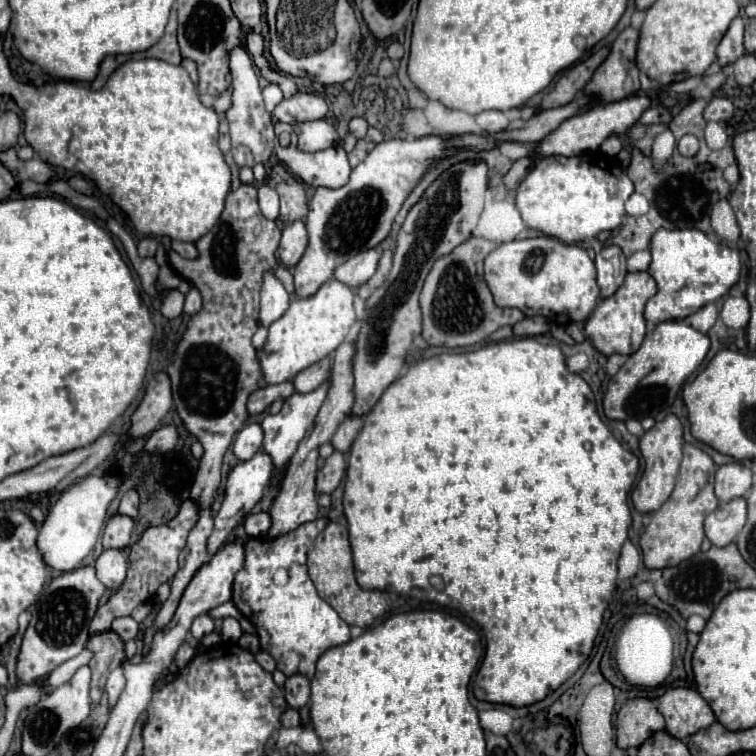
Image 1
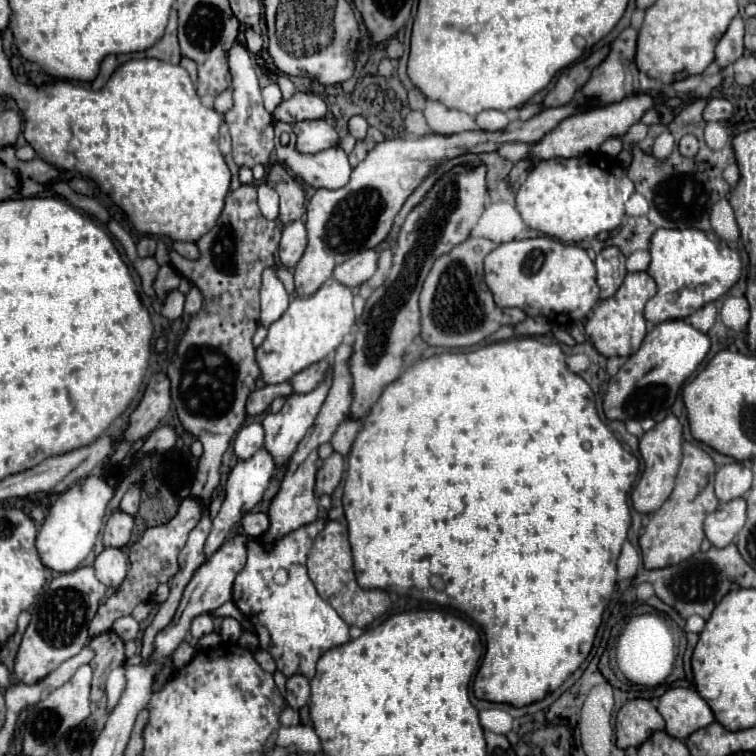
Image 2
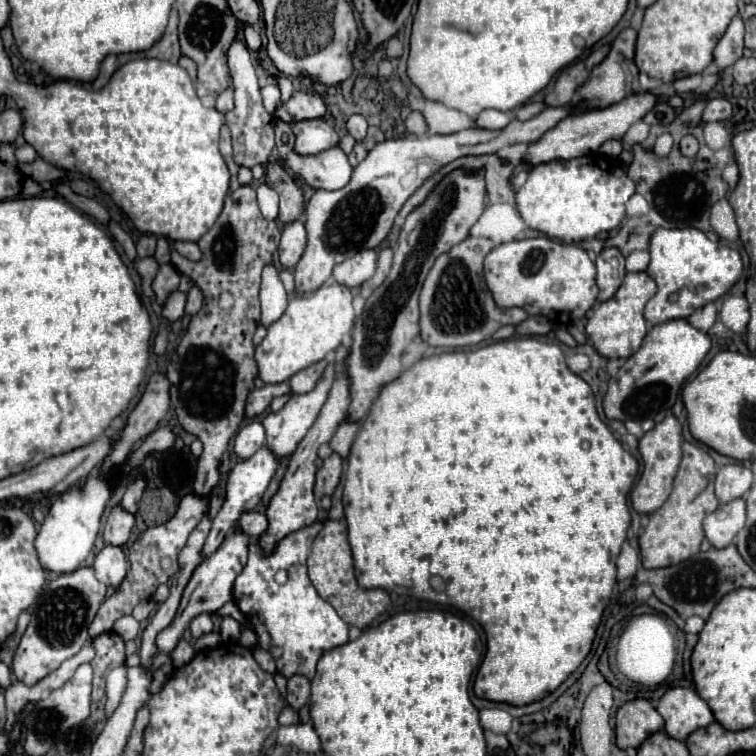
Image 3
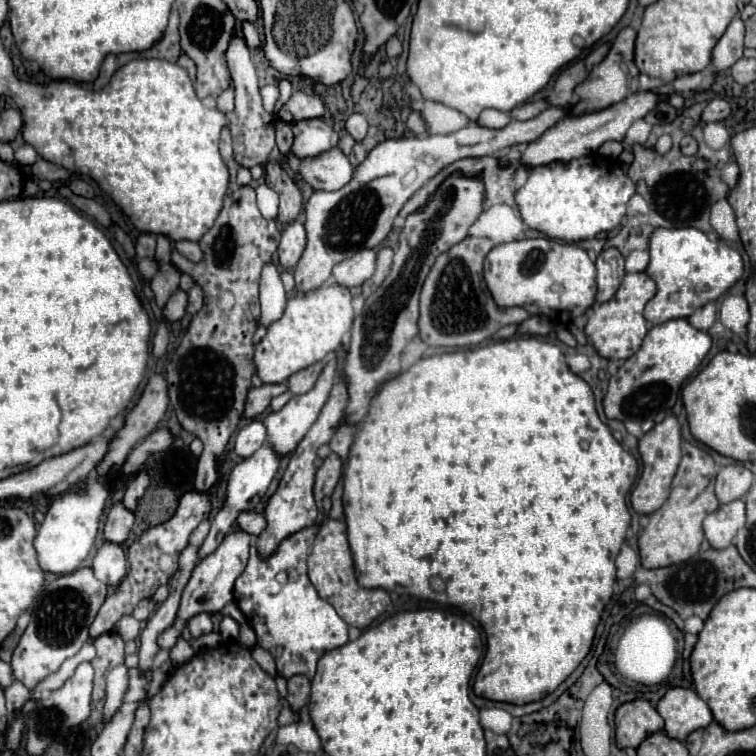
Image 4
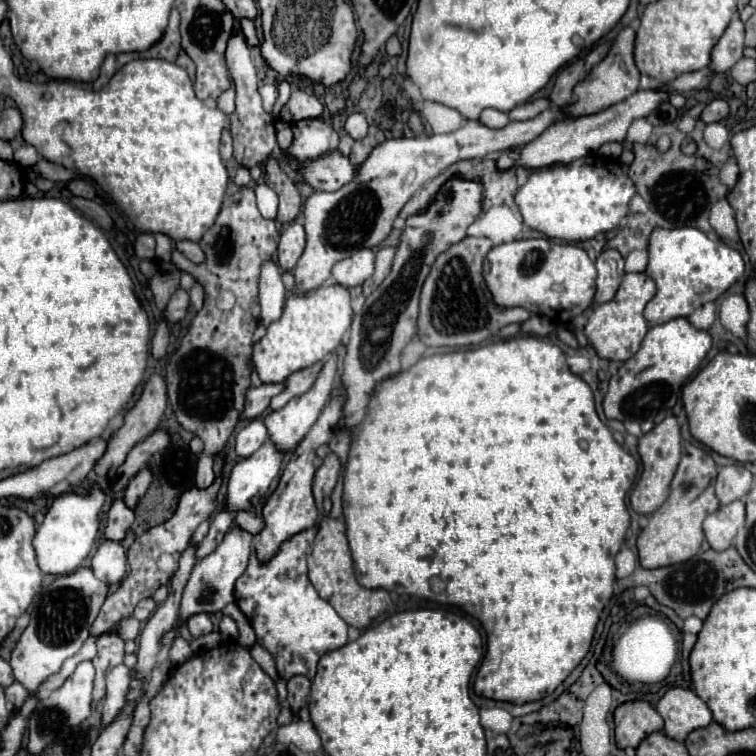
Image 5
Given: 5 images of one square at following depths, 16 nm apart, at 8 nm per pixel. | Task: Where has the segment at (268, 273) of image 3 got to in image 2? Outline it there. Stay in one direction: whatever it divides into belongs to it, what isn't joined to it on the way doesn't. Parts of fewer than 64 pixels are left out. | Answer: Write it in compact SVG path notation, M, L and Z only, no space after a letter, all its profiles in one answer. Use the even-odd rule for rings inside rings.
M266 268L262 274L262 290L260 290L260 304L262 304L262 312L260 312L260 324L262 326L270 326L274 320L278 320L288 304L290 304L290 296L284 290L282 282L276 276L274 268Z

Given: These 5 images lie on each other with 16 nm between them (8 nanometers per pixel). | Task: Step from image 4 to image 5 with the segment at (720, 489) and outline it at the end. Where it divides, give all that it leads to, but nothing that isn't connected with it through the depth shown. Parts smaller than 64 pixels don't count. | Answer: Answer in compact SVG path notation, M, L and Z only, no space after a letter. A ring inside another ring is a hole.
M742 464L724 466L716 478L716 496L720 504L730 504L744 498L752 486L752 480L752 472L746 470Z

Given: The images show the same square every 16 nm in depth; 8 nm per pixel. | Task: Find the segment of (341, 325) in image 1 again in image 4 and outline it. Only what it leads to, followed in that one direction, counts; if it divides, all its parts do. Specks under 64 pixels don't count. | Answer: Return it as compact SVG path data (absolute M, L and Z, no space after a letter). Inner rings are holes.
M324 284L314 292L292 296L282 318L268 326L268 334L254 348L254 362L260 380L266 384L278 384L298 370L328 358L342 344L342 336L350 332L352 320L352 294L342 284Z

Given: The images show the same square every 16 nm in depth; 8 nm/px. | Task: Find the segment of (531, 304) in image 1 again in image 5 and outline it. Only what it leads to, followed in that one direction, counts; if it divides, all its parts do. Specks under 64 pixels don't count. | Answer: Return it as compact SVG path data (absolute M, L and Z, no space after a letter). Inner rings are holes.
M548 238L514 240L494 246L484 258L484 280L498 306L520 306L558 322L570 322L570 318L586 312L596 294L596 266L586 250Z

